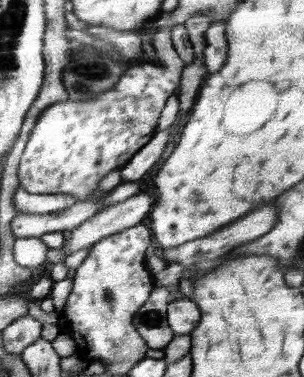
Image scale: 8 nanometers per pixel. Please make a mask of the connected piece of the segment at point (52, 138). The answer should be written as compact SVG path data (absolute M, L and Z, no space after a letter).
M167 24L152 37L152 45L156 51L157 63L169 69L171 79L163 79L163 73L155 73L155 63L130 66L127 73L118 78L117 85L109 91L95 95L87 101L57 101L41 112L39 123L32 129L28 137L27 147L24 149L23 159L20 160L19 176L20 187L34 194L69 194L78 201L83 201L95 191L99 182L113 170L123 169L125 163L151 139L143 139L151 135L157 127L159 116L165 107L167 97L177 89L179 75L186 66L179 54L174 50L171 41L172 27Z

